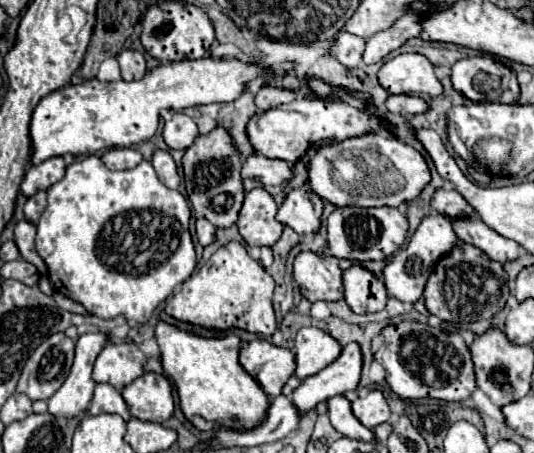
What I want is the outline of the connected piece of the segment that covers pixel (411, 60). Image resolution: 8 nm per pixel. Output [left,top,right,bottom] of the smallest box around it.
[377,53,443,95]

